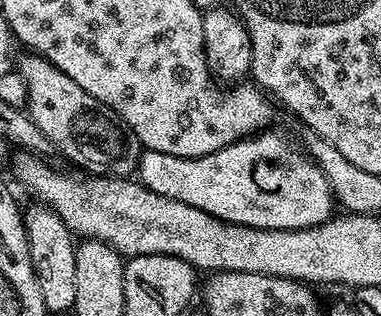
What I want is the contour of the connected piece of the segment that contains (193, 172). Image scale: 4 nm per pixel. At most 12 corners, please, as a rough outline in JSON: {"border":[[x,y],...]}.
{"border":[[263,130],[212,154],[145,149],[137,179],[229,224],[300,230],[334,193]]}

